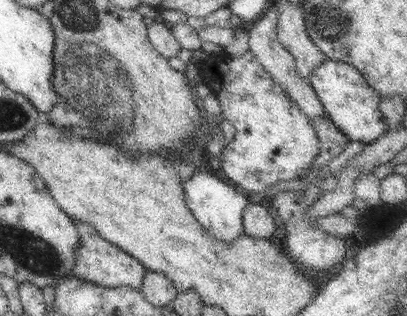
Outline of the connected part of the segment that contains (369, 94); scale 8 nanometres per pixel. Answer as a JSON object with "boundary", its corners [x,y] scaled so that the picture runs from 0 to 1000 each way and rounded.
{"boundary":[[[801,184],[781,215],[771,218],[759,259],[791,320],[803,373],[857,446],[904,459],[936,437],[953,411],[931,339],[939,301],[919,285],[894,237],[860,199]]]}

